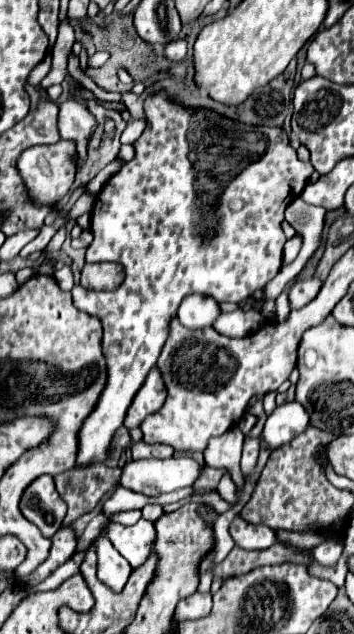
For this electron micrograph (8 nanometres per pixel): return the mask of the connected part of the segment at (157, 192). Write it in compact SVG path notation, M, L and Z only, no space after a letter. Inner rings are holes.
M164 91L146 99L144 109L148 127L134 143L136 157L108 179L96 195L92 209L94 241L86 251L86 261L90 263L114 261L124 265L126 279L116 291L90 291L80 285L72 289L76 309L88 315L102 315L98 319L102 321L102 349L108 367L106 387L78 433L76 467L106 461L110 439L122 425L138 387L156 365L162 343L166 343L166 335L170 333L170 319L176 317L178 303L182 303L186 295L199 293L218 301L244 303L280 271L282 247L286 243L280 225L284 209L302 193L308 177L314 173L310 161L304 163L298 159L282 129L244 125L206 109L184 109L172 103ZM112 341L122 347L116 357L106 351Z

